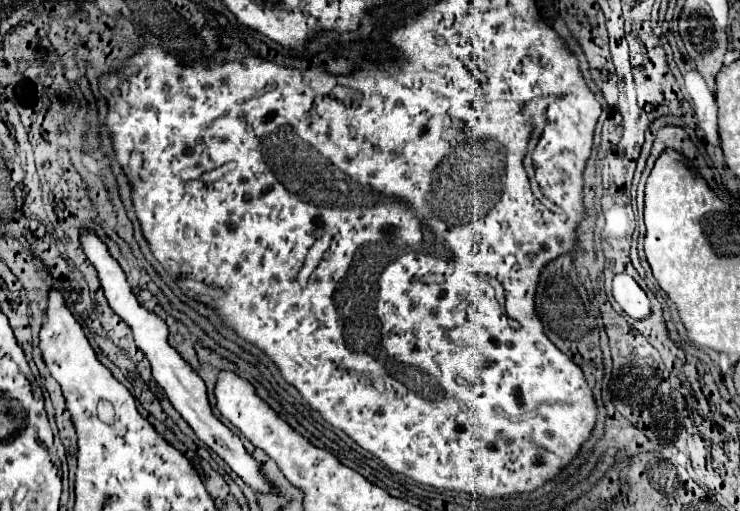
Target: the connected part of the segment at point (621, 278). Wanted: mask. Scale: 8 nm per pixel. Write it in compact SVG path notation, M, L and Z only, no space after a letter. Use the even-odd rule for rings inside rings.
M616 274L614 282L612 282L612 290L614 290L614 298L616 302L622 306L622 310L636 318L636 320L644 320L652 314L652 304L646 296L646 292L636 284L636 280L628 274Z

